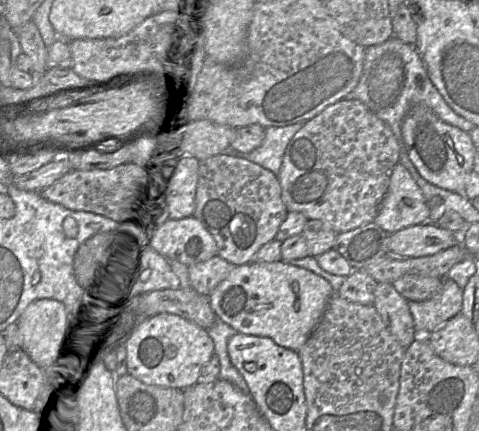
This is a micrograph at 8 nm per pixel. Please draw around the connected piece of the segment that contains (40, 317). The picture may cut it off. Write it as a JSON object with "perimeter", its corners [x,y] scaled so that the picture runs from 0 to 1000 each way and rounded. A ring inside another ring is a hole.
{"perimeter":[[[79,694],[63,703],[40,735],[38,763],[44,805],[84,854],[98,852],[129,824],[144,763],[144,738],[132,701],[113,694]]]}

